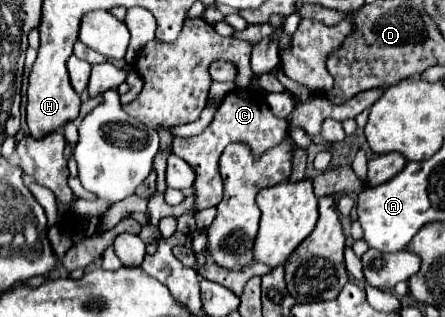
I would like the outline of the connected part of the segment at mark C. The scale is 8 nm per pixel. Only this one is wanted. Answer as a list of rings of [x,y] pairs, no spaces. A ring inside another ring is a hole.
[[[236,88],[230,94],[226,94],[220,102],[220,108],[216,110],[214,120],[210,126],[192,138],[176,138],[172,144],[172,152],[176,152],[182,160],[186,160],[194,172],[194,208],[204,210],[210,206],[218,206],[223,198],[223,182],[218,178],[218,158],[224,152],[224,148],[232,142],[244,142],[250,146],[254,156],[262,156],[270,148],[282,144],[288,138],[288,122],[276,118],[270,112],[270,106],[266,104],[264,94],[258,90],[248,90],[248,88]]]

